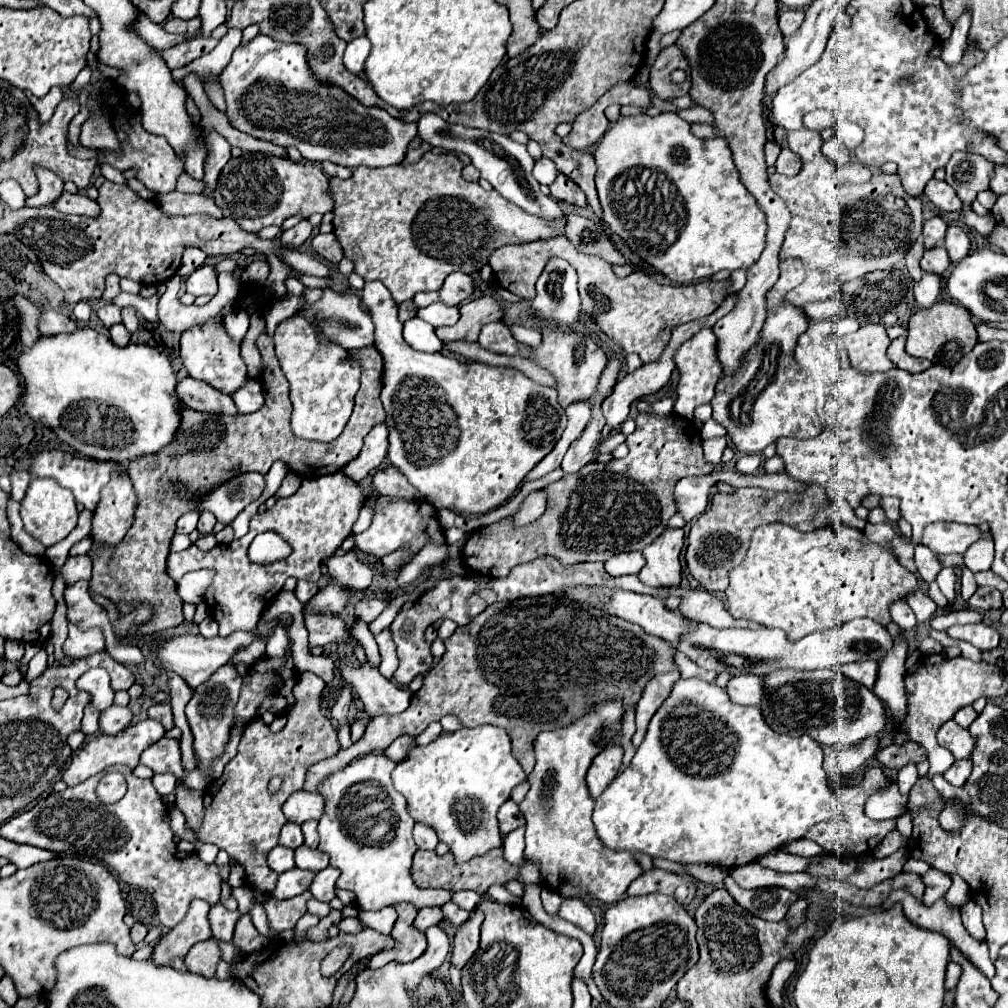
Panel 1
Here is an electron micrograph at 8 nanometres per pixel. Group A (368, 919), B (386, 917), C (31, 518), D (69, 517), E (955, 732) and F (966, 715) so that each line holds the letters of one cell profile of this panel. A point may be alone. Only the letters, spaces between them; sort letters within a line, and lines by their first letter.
A B
C D
E
F

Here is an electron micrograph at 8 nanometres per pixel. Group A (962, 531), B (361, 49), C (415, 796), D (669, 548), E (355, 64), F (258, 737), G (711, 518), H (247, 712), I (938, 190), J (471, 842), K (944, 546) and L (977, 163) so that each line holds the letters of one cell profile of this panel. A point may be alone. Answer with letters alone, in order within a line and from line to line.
A K
B E
C J
D
F
G
H
I
L

